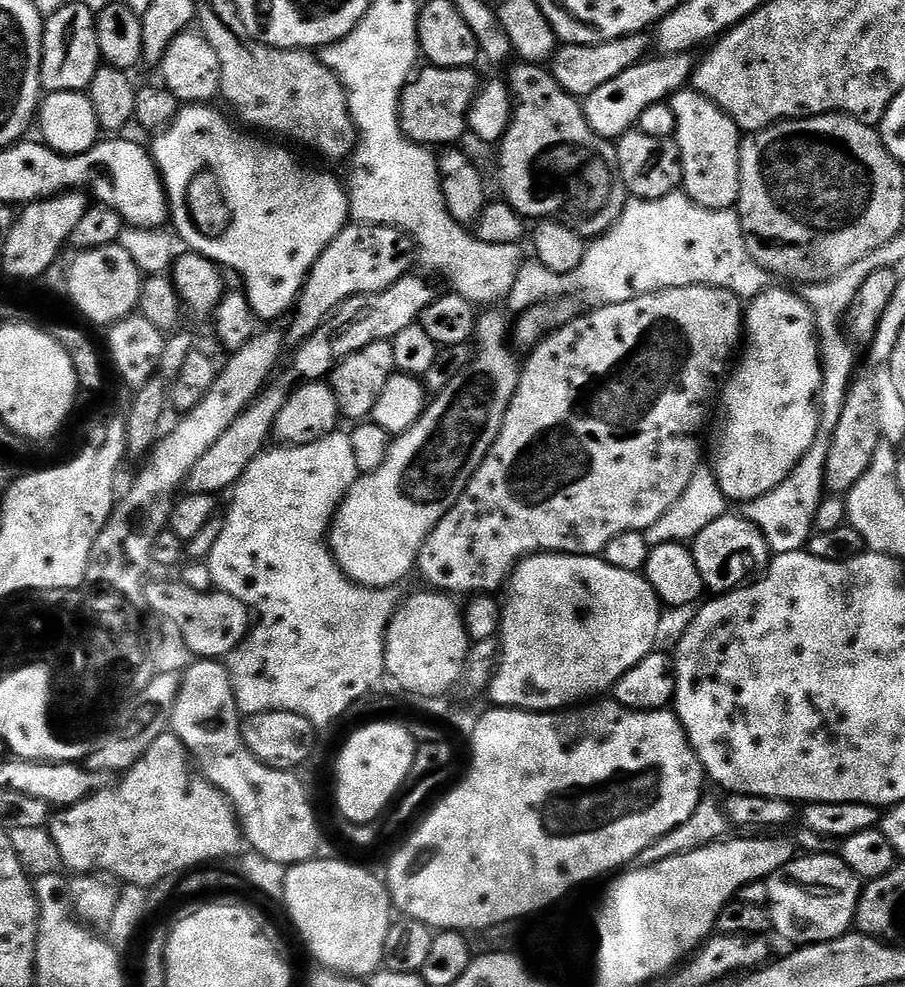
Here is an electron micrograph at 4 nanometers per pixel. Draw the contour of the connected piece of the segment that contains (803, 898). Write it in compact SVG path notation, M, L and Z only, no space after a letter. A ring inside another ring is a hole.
M801 855L769 876L766 905L775 935L789 940L792 946L821 944L848 935L856 923L856 907L860 901L862 881L846 866L839 855Z

